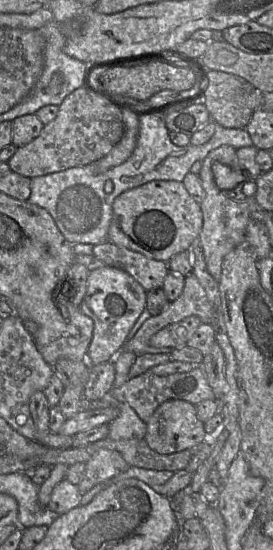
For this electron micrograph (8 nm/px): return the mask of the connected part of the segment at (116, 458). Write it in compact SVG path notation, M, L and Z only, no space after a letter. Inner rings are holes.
M108 449L97 450L86 462L84 475L76 485L81 497L95 485L109 483L129 467L119 452Z

